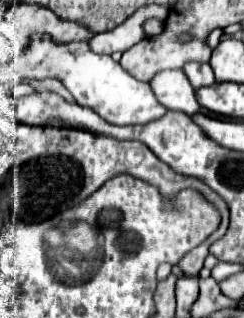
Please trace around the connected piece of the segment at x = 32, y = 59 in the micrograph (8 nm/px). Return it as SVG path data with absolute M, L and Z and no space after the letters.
M33 33L29 45L21 51L21 69L17 69L27 81L57 79L73 95L75 103L99 113L105 121L115 125L139 125L161 119L165 107L157 103L149 83L137 81L129 75L111 55L99 55L89 49L89 43L65 43L57 45L47 33Z

